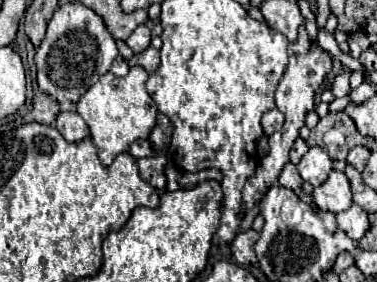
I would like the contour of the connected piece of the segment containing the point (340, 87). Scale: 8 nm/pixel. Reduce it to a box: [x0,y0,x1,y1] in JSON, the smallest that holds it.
[331,70,351,98]

